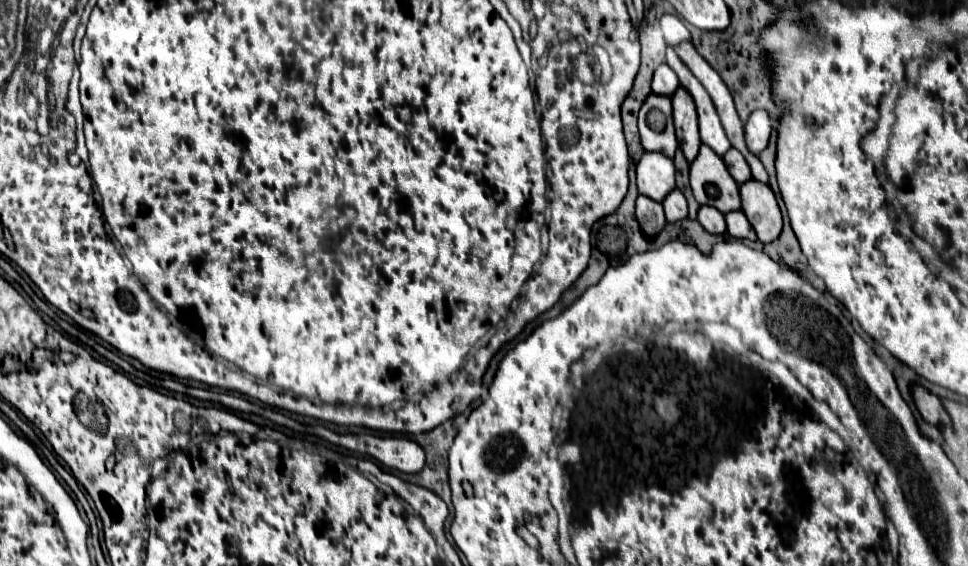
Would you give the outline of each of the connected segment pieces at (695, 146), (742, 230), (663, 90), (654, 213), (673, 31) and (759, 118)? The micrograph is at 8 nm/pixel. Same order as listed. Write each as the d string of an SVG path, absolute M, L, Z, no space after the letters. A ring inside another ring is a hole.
M679 88L671 102L673 102L673 120L675 120L675 134L677 134L679 148L683 150L685 160L693 162L701 146L699 132L697 132L695 102L691 100L691 96L687 96L685 88Z
M729 212L725 216L725 222L727 222L727 234L733 236L733 238L747 238L747 240L757 240L755 236L755 230L751 228L749 220L743 216L743 212Z
M661 64L653 76L653 84L651 84L653 94L673 96L673 92L677 88L679 88L679 80L675 80L675 72L671 72L671 68L667 68L667 64Z
M639 196L637 198L637 210L635 210L635 218L641 226L641 230L647 236L655 236L663 230L665 222L665 214L663 214L663 206L651 198Z
M663 14L659 18L659 26L663 30L663 38L669 46L675 46L679 42L685 42L685 40L691 40L691 32L689 28L683 24L683 20L675 14Z
M755 110L745 124L745 142L753 154L759 154L771 136L771 118L765 110Z

